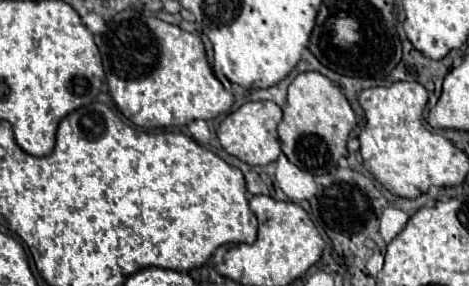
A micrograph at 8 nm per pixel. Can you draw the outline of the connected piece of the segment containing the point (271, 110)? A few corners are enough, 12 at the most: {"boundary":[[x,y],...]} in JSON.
{"boundary":[[249,101],[217,131],[223,149],[249,165],[281,155],[281,107]]}

